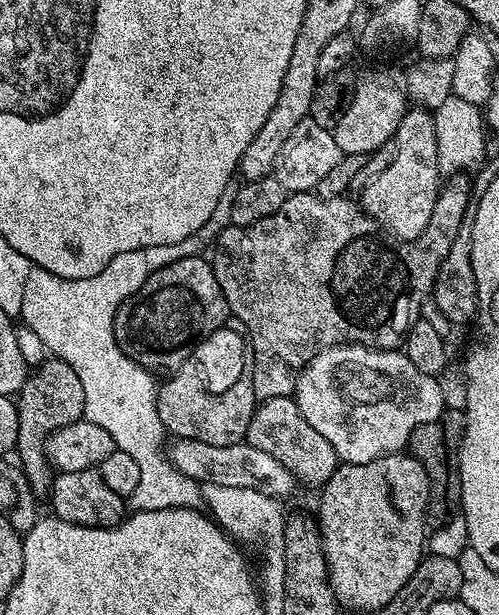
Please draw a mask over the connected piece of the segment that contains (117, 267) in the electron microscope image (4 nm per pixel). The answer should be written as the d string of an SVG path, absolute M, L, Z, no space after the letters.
M230 191L220 195L220 203L216 203L216 211L212 211L208 223L187 241L124 251L111 259L100 275L88 279L64 279L52 275L47 269L34 267L28 275L28 283L24 283L21 324L36 331L36 335L44 339L46 350L80 375L86 400L85 420L96 423L96 427L104 427L104 431L112 435L115 446L128 451L128 455L136 459L140 480L136 482L136 491L132 491L128 505L140 513L165 509L201 510L204 504L199 482L176 471L164 448L164 441L162 445L164 430L158 414L155 374L124 355L114 338L114 316L123 301L128 300L156 271L181 257L195 256L206 244L207 248L215 238L221 237L231 225L233 198Z

